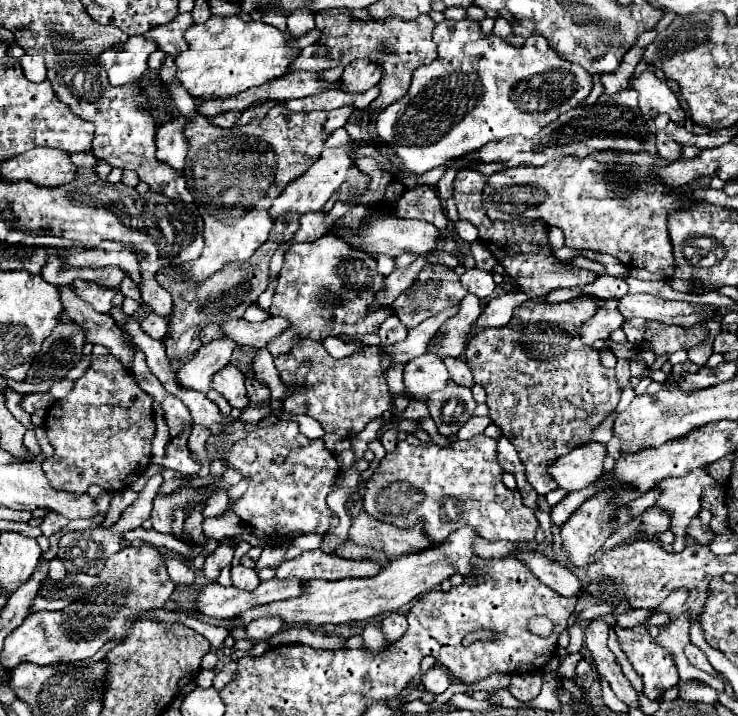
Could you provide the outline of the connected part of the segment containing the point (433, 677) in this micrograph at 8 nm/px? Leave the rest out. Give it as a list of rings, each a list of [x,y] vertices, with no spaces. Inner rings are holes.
[[[436,664],[434,668],[430,668],[424,678],[422,678],[424,690],[432,692],[432,694],[442,694],[448,686],[450,686],[450,676],[446,672],[446,668],[442,668],[440,664]]]

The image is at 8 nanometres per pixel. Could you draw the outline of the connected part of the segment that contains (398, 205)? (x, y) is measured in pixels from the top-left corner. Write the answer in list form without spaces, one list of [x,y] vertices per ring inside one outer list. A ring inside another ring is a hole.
[[[416,186],[408,188],[400,200],[394,202],[392,214],[398,218],[416,218],[416,220],[426,220],[434,224],[436,228],[446,228],[448,218],[442,212],[440,198],[436,192],[428,186]]]

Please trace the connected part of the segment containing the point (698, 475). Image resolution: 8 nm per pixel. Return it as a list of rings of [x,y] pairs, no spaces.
[[[704,468],[682,478],[660,480],[656,506],[670,514],[670,526],[686,526],[700,512],[700,498],[706,486],[716,486],[716,480]]]

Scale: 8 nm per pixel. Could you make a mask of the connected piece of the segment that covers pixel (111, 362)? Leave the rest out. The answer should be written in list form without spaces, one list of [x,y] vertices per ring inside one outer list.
[[[110,354],[92,356],[92,366],[74,384],[72,392],[54,402],[44,420],[44,430],[56,454],[44,460],[42,468],[52,488],[82,496],[88,486],[98,484],[108,492],[128,488],[152,456],[154,398],[138,388],[132,374]]]

